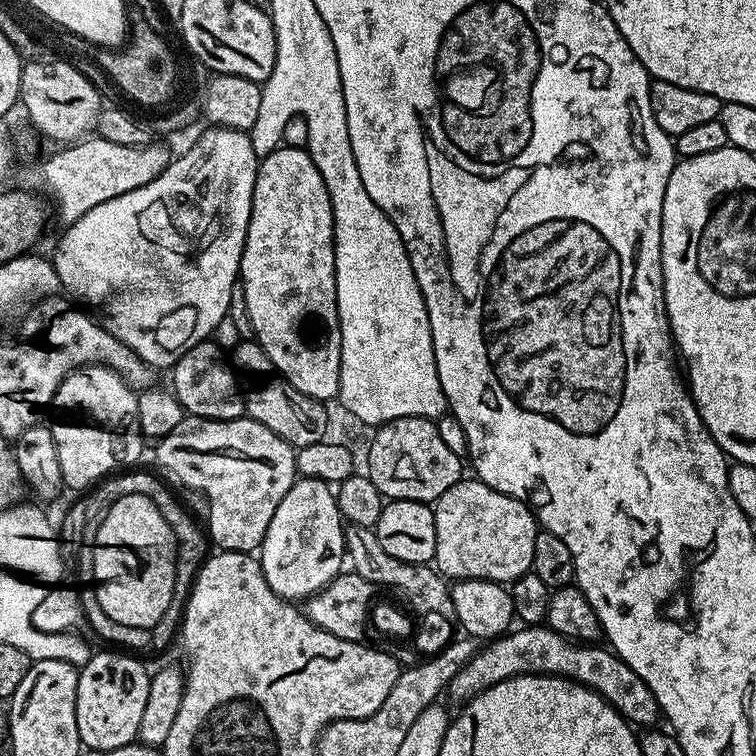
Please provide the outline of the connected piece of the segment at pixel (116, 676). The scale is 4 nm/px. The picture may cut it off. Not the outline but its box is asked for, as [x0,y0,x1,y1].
[76,650,150,754]

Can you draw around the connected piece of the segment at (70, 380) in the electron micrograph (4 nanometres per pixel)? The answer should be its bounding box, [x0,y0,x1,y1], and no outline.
[51,364,146,490]

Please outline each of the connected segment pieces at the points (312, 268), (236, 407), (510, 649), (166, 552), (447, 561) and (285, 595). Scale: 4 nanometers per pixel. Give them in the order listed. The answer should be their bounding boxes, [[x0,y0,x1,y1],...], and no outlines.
[[239,146,342,402],[170,342,245,420],[446,626,662,730],[92,494,176,629],[434,478,538,585],[258,479,345,601]]

